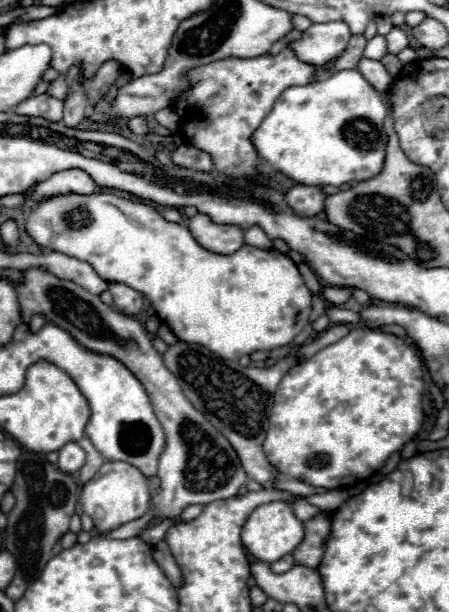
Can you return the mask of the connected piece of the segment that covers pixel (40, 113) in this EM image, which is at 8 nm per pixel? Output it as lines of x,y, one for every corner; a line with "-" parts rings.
38,95
38,97
24,99
16,107
16,113
28,117
44,117
48,121
62,121
62,107
64,107
62,101
48,95

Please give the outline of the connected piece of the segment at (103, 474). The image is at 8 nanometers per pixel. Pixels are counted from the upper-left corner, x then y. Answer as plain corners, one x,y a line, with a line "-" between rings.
106,461
98,473
82,487
80,505
86,515
92,517
96,531
108,533
132,519
142,517
148,511
150,501
150,485
148,479
134,467
124,461

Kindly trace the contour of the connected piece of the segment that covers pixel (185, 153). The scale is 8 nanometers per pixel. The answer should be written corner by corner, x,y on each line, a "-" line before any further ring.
182,143
174,153
172,153
172,163
180,165
180,167
188,167
188,169
200,169
200,171
212,171
212,159
208,153
196,149
190,143

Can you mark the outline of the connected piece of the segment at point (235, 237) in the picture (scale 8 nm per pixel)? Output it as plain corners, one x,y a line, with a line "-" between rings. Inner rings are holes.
202,213
188,219
188,229
194,239
212,253
234,253
244,245
244,231
236,225
216,225
-
192,221
192,223
190,223

